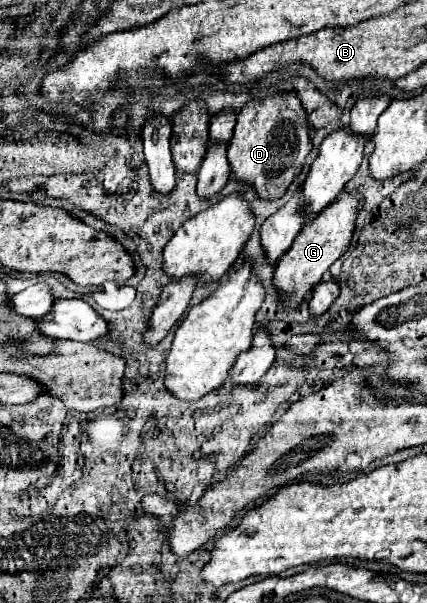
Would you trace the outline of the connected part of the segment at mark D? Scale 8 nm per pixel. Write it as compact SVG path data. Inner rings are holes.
M283 93L263 101L251 99L237 113L237 125L227 145L233 177L243 185L251 185L263 201L283 197L287 187L301 173L305 157L311 151L309 131L307 113L295 93Z

